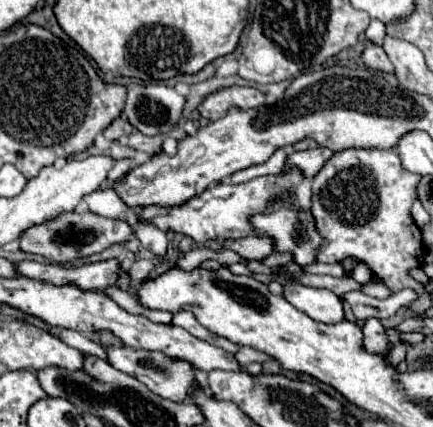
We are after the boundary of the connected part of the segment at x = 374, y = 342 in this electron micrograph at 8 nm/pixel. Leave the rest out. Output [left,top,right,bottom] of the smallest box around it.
[363,319,389,353]

